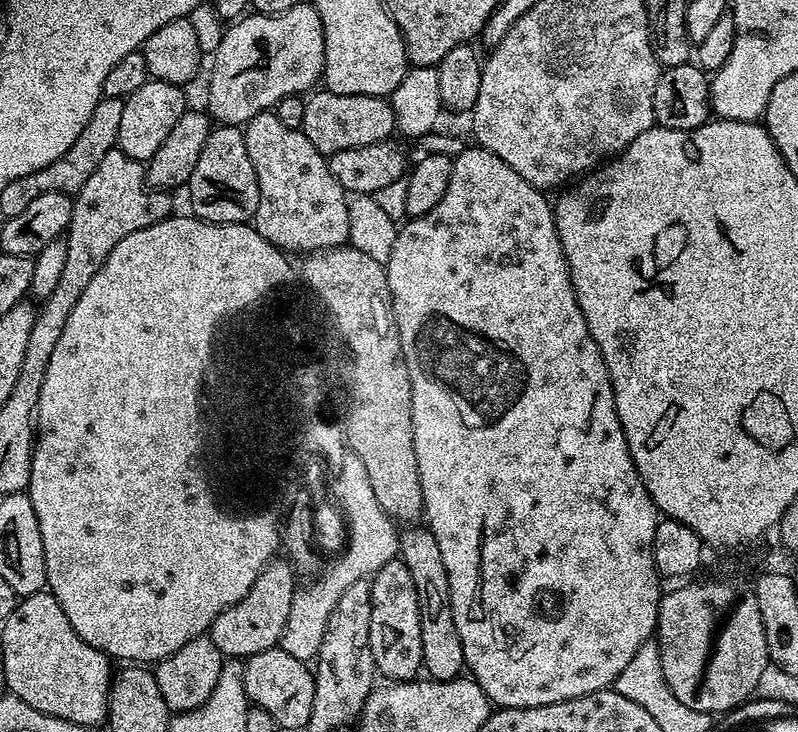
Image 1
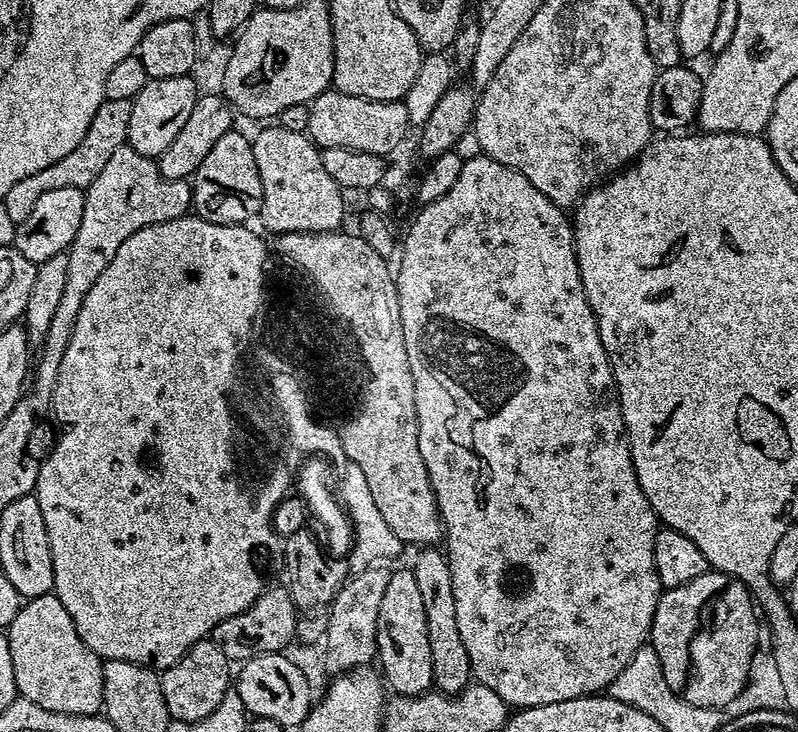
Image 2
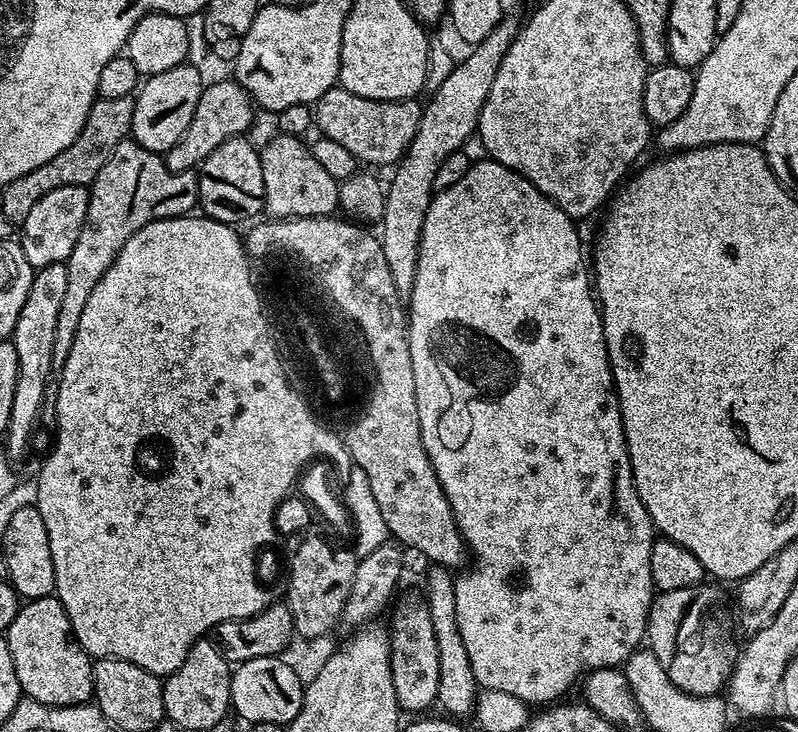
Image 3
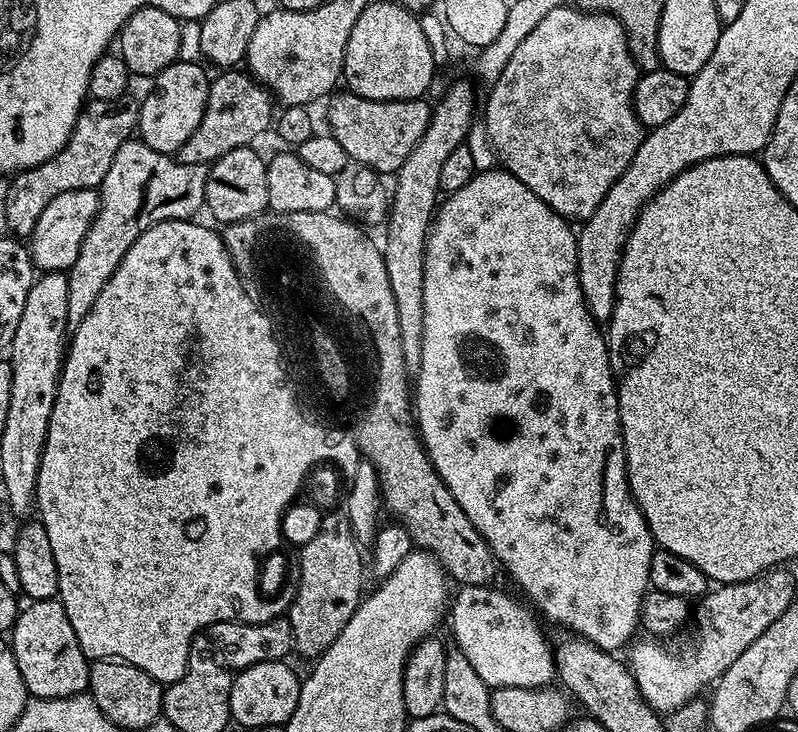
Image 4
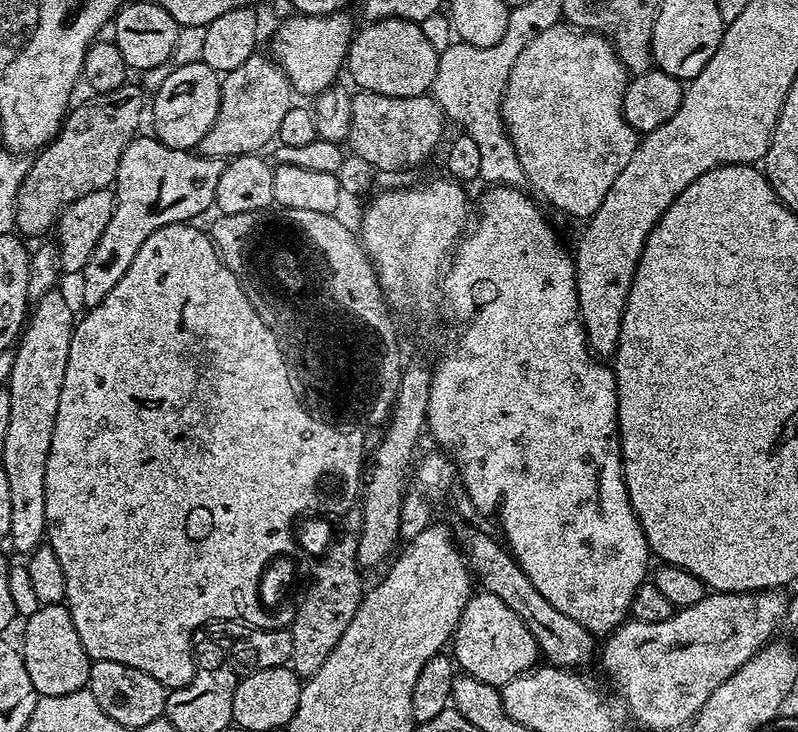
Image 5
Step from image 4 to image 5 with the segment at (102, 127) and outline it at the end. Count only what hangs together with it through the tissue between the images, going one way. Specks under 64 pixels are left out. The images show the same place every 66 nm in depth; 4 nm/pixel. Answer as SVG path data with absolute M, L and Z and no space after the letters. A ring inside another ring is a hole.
M125 82L122 87L118 90L110 90L109 92L101 92L99 94L89 95L89 100L84 100L80 105L77 103L75 107L69 111L68 115L64 118L64 123L60 126L60 132L56 136L55 140L49 142L44 148L39 149L35 153L34 159L28 165L28 176L24 180L24 184L20 187L20 193L16 199L16 226L15 231L19 233L21 237L29 238L28 236L44 236L53 231L54 225L57 220L60 219L61 212L65 208L68 208L75 202L78 198L82 198L86 194L90 194L94 190L102 190L103 188L112 188L116 182L116 175L118 174L118 162L122 158L122 150L126 150L126 146L132 140L135 140L138 133L141 131L140 119L145 119L146 116L146 92L139 83L132 84L133 82Z

